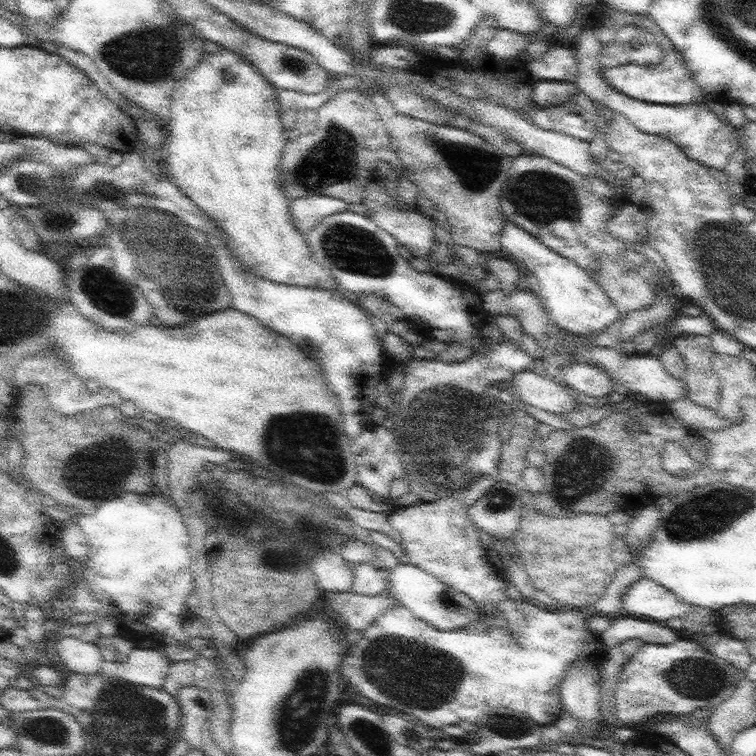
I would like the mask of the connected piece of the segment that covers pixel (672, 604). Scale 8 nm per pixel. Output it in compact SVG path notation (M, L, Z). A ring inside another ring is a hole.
M643 576L626 589L622 607L636 618L652 618L658 622L686 616L692 606L670 592L660 582Z

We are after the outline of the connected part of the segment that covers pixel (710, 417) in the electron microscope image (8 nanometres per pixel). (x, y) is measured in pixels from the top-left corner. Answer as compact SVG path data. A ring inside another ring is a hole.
M688 396L674 400L667 405L673 418L688 429L695 430L696 428L712 426L714 430L720 430L733 426L730 420L720 417L716 411L695 403Z

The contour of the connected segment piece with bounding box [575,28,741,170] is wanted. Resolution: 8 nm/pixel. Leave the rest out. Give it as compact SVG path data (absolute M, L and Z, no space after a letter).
M581 30L578 34L578 68L575 83L580 86L599 107L607 106L614 113L624 115L638 130L650 136L672 139L688 153L688 157L702 162L702 166L710 166L724 170L730 156L740 149L740 140L730 122L724 122L704 103L682 105L659 105L655 102L644 102L618 91L605 81L603 68L600 67L600 38L592 30Z

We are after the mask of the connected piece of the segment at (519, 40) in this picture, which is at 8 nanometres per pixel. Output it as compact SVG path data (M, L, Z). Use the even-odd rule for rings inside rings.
M501 28L488 41L484 51L489 52L500 60L512 60L512 58L517 58L521 52L526 51L530 42L532 42L530 35Z

